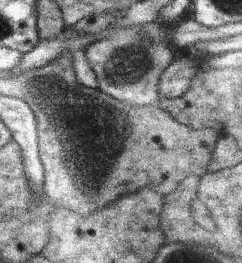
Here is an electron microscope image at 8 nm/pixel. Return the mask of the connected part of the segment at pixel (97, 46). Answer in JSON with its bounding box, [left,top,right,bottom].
[84,23,172,106]

